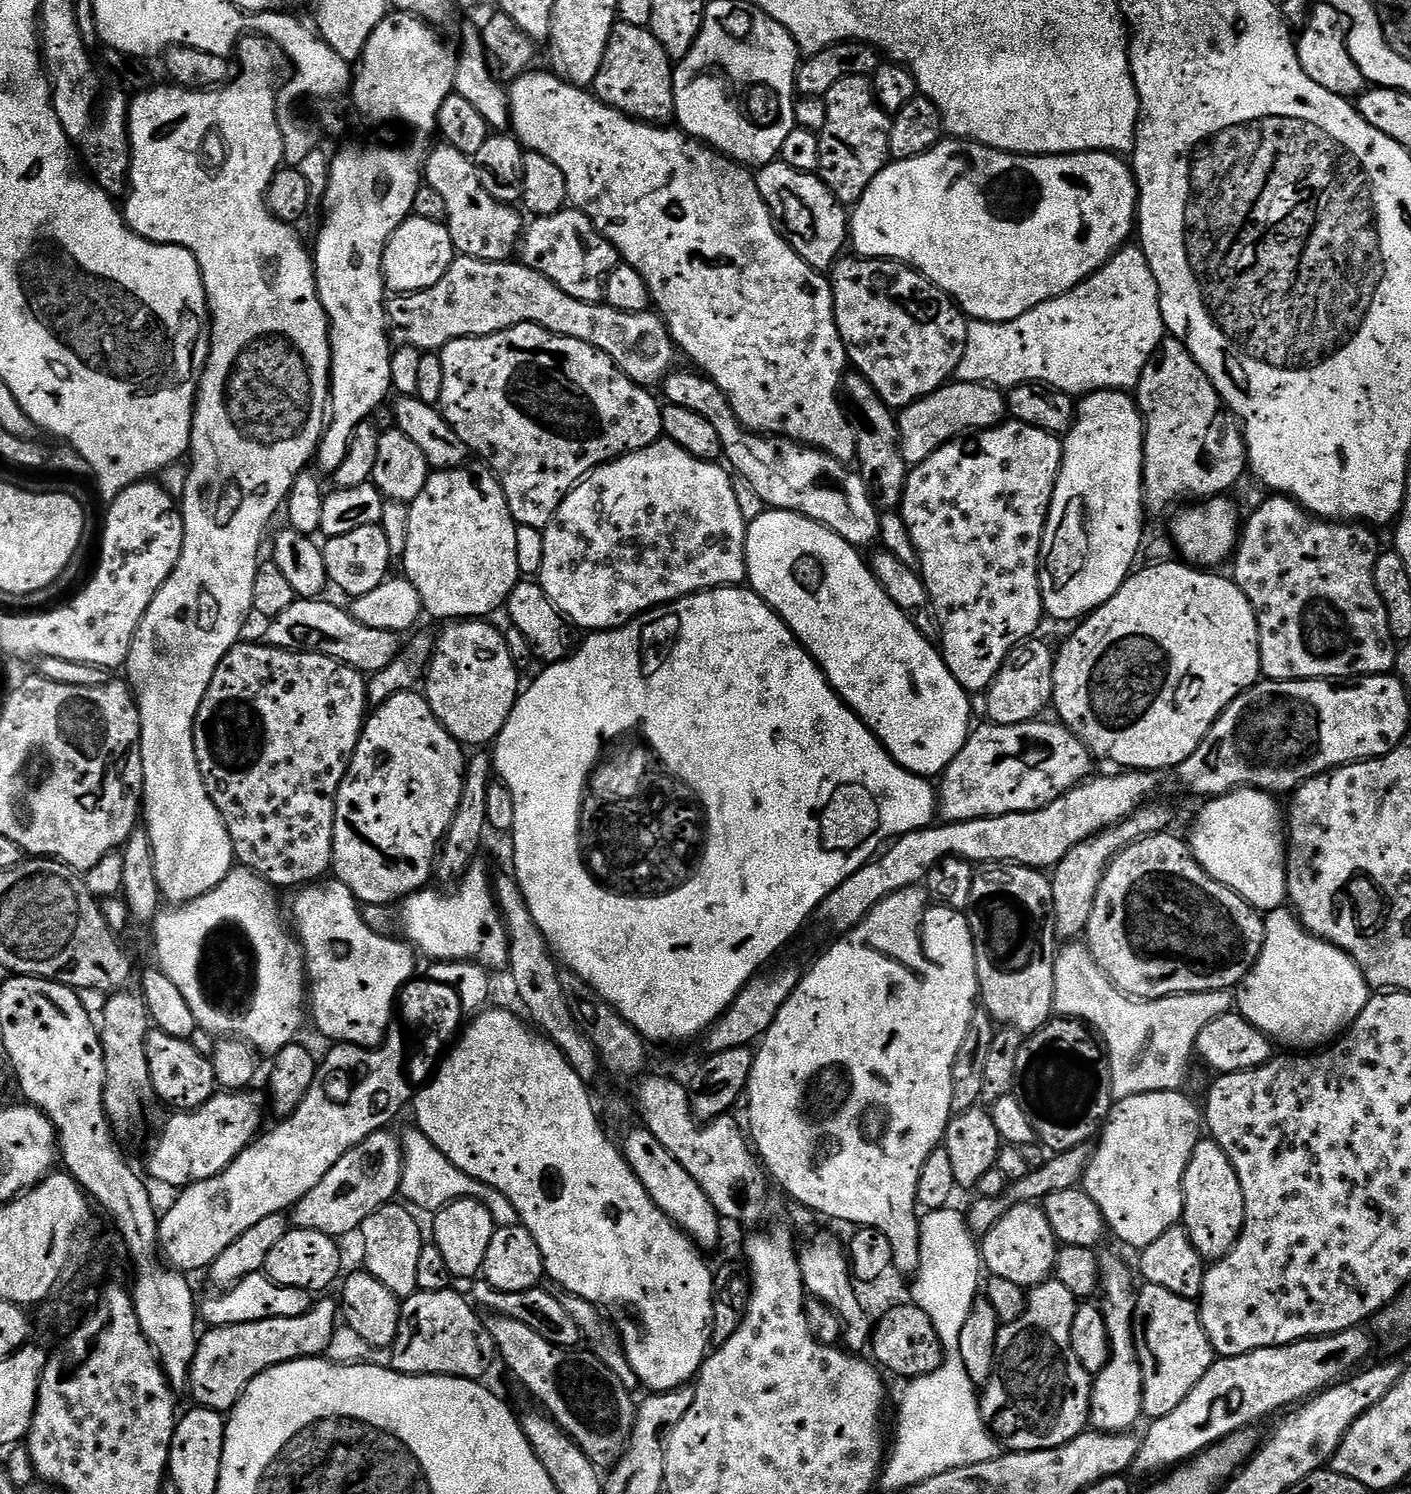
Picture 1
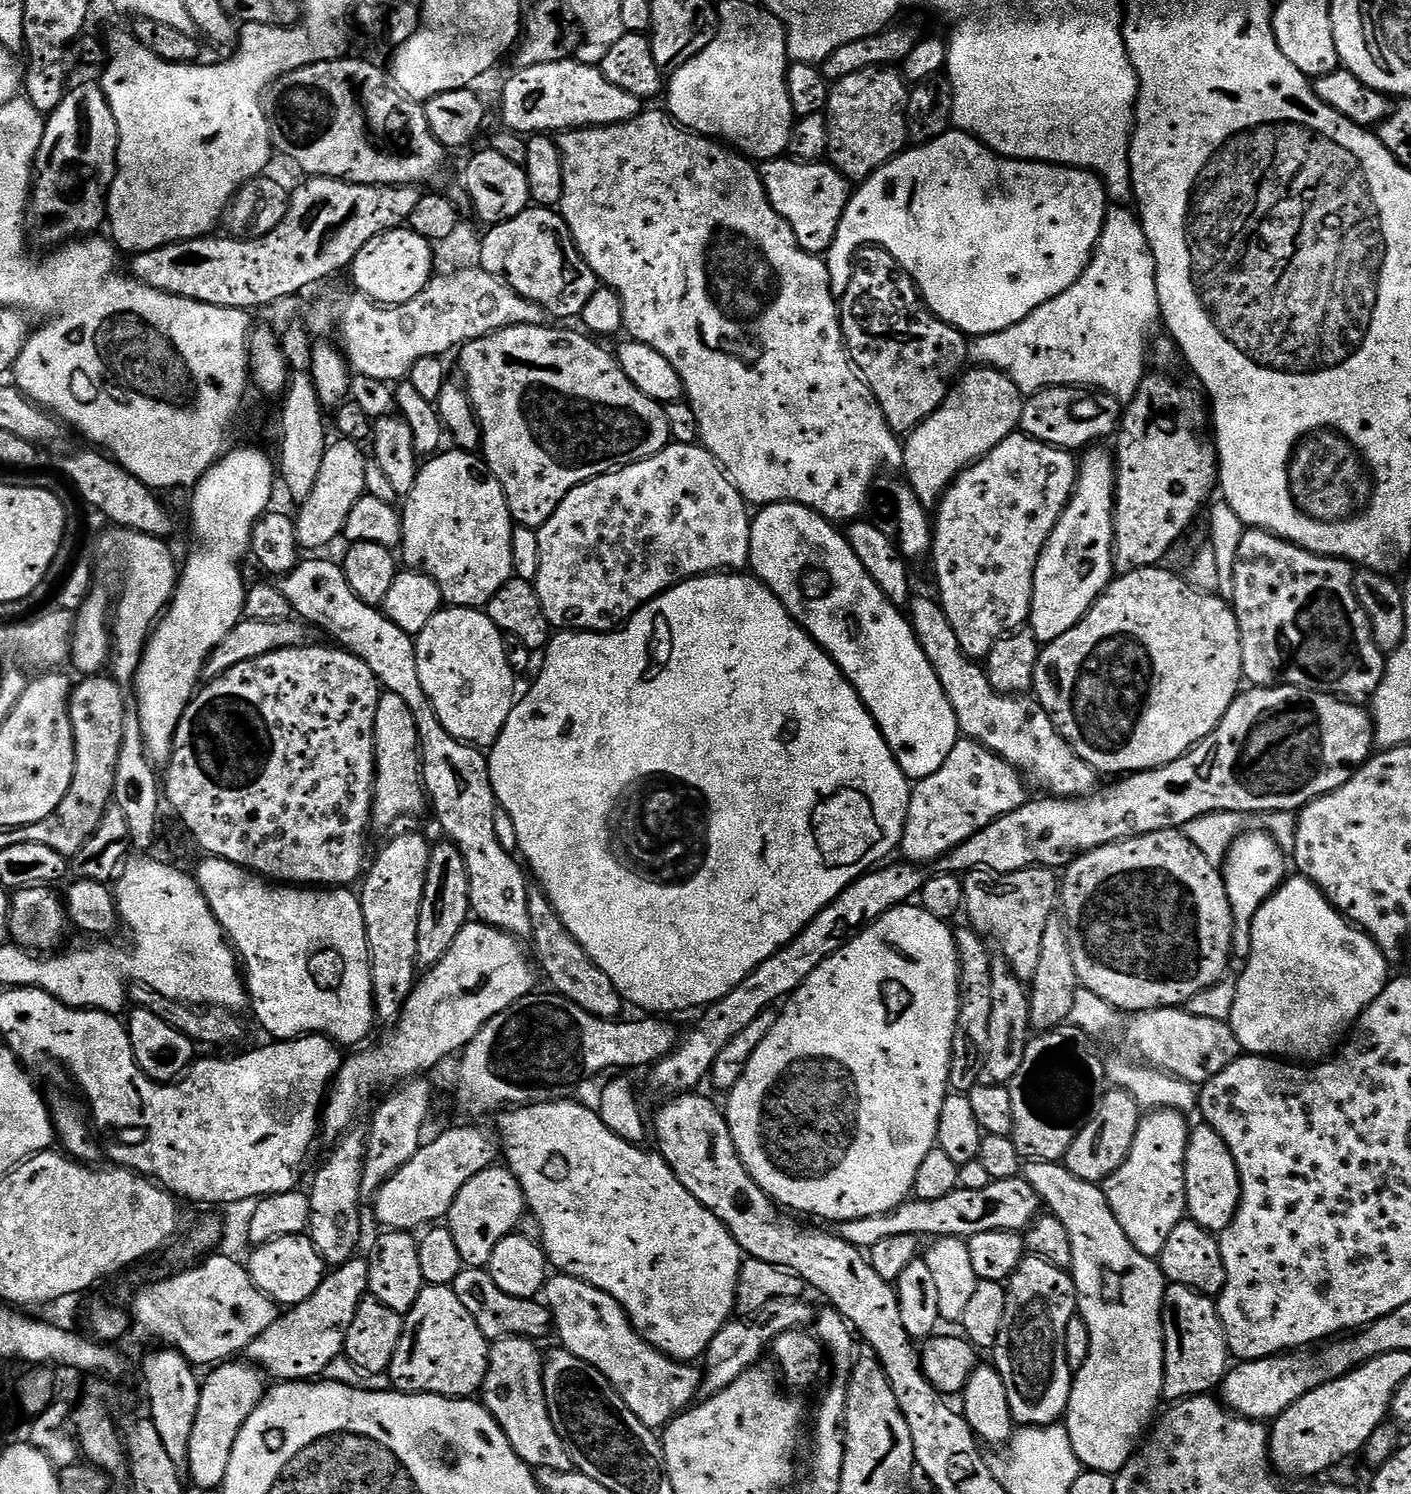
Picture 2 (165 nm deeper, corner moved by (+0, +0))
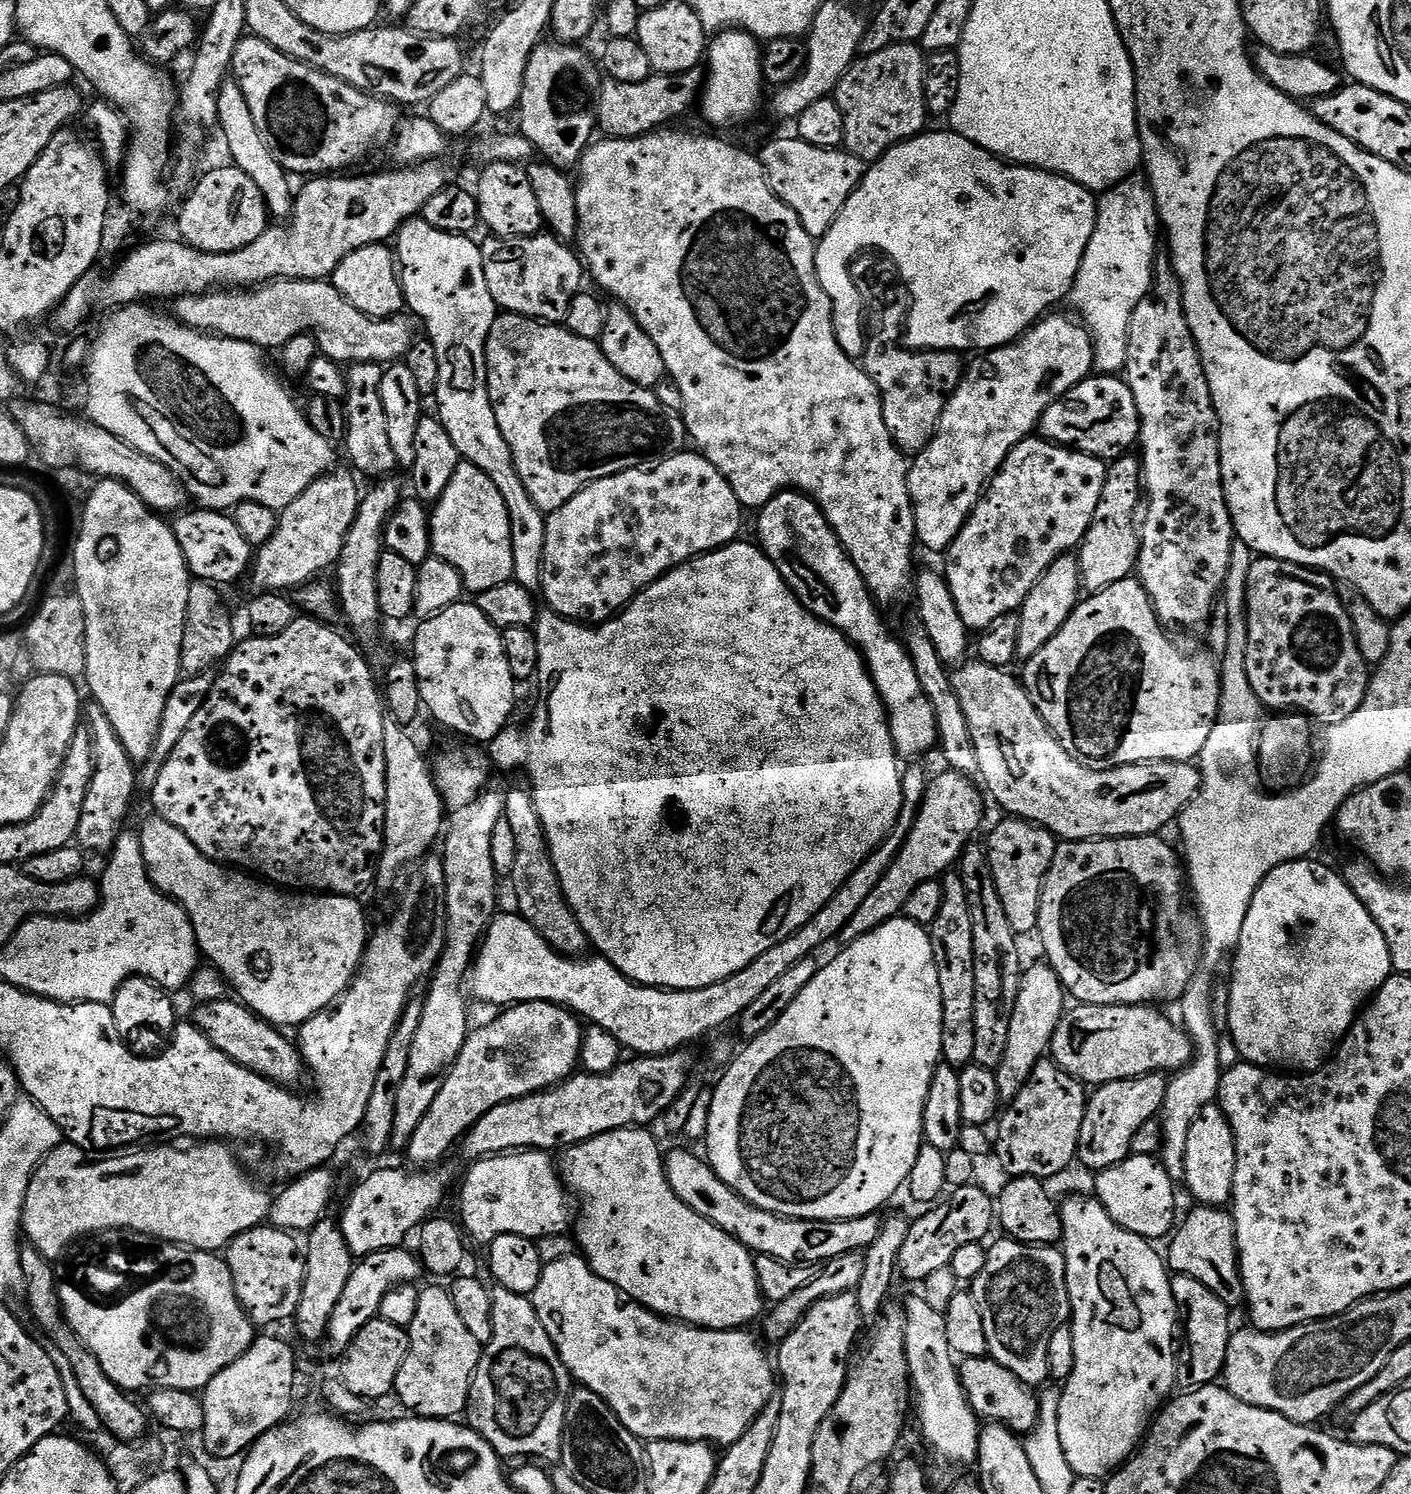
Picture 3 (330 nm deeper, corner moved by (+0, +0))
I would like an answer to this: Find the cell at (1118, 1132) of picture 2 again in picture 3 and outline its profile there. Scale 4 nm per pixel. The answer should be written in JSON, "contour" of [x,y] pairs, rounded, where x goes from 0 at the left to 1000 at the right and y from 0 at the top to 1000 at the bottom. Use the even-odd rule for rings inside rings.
{"contour":[[[822,719],[804,720],[779,726],[773,732],[771,742],[767,748],[767,759],[764,762],[763,770],[765,778],[768,778],[774,786],[779,786],[799,776],[802,773],[804,759],[821,748],[827,729],[828,723]]]}

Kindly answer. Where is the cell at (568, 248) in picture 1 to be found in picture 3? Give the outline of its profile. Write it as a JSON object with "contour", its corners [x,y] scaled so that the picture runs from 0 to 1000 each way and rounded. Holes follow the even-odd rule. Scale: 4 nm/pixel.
{"contour":[[[391,157],[342,161],[340,169],[344,181],[344,191],[347,191],[352,207],[375,212],[376,214],[399,215],[403,211],[404,202],[412,194],[411,187],[415,185],[412,172],[403,166],[405,165],[396,158]]]}

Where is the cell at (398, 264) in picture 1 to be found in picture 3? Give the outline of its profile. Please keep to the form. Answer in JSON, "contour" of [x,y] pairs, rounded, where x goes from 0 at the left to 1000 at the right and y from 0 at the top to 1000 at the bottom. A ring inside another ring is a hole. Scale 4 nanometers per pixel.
{"contour":[[[274,163],[257,165],[251,170],[245,170],[242,175],[235,181],[234,189],[251,205],[266,214],[273,214],[277,212],[284,211],[287,208],[286,192],[283,190],[282,172]]]}

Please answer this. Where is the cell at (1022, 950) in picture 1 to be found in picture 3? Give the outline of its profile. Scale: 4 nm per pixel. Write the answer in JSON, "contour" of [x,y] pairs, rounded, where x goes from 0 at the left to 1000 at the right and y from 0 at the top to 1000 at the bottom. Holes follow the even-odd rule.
{"contour":[[[712,548],[712,550],[700,560],[699,570],[702,582],[704,585],[704,590],[707,593],[707,600],[710,601],[710,606],[713,606],[713,614],[716,614],[716,620],[721,625],[734,624],[737,618],[737,604],[740,596],[740,588],[743,587],[744,580],[747,577],[749,560],[736,552],[730,552],[722,548]]]}

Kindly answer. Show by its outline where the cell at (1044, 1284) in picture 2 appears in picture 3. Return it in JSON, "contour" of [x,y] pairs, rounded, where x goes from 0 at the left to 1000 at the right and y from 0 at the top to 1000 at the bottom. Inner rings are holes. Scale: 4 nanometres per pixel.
{"contour":[[[709,829],[706,833],[700,835],[700,842],[696,853],[688,857],[689,868],[693,871],[693,878],[699,888],[700,904],[713,917],[716,917],[724,926],[729,928],[743,926],[743,904],[744,896],[758,884],[757,861],[755,861],[755,845],[754,839],[748,834],[723,833],[721,830]]]}

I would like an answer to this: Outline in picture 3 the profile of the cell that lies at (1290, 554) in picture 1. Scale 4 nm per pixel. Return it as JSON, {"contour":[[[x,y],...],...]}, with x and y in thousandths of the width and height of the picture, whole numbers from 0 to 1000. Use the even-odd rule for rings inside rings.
{"contour":[[[893,372],[888,374],[884,385],[884,394],[883,395],[884,401],[884,432],[883,432],[883,452],[886,454],[886,459],[889,459],[889,465],[891,469],[897,475],[904,474],[901,475],[921,475],[923,479],[929,481],[931,483],[936,482],[936,485],[950,485],[965,470],[970,464],[971,457],[971,446],[967,442],[967,438],[964,434],[964,430],[961,426],[960,419],[957,416],[955,405],[953,404],[953,400],[948,396],[948,389],[945,388],[940,383],[933,383],[932,380],[924,380],[922,378],[906,375],[902,372]]]}

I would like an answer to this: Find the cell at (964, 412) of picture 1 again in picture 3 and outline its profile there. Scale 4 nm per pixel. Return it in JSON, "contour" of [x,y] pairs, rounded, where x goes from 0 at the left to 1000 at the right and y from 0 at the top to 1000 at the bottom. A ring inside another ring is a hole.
{"contour":[[[743,210],[736,216],[731,218],[724,226],[724,229],[718,229],[712,231],[711,233],[704,233],[703,235],[699,236],[691,239],[692,241],[685,244],[683,247],[683,252],[681,253],[680,258],[678,259],[675,266],[670,269],[670,274],[668,274],[668,280],[663,286],[662,293],[653,301],[648,303],[648,307],[646,309],[644,315],[644,327],[645,328],[645,333],[646,334],[646,341],[649,345],[649,360],[653,365],[656,364],[661,369],[671,370],[672,367],[676,363],[676,360],[679,360],[679,357],[682,355],[683,350],[687,347],[687,344],[692,340],[692,337],[695,335],[700,326],[702,324],[703,321],[706,319],[706,315],[709,314],[713,309],[713,307],[716,304],[716,301],[719,301],[719,299],[721,299],[724,295],[729,294],[735,288],[738,277],[743,273],[748,268],[752,268],[755,263],[761,258],[764,258],[768,254],[770,254],[775,251],[777,238],[775,237],[775,232],[774,231],[774,225],[768,219],[765,214],[757,212],[746,212],[748,210]]]}

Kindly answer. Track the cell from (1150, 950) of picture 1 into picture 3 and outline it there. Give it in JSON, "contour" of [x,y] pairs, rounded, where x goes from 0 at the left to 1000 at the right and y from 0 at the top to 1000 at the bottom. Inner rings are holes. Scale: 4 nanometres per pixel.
{"contour":[[[817,558],[816,560],[792,560],[790,561],[780,561],[778,562],[755,562],[748,566],[748,571],[747,572],[747,577],[744,580],[743,583],[743,587],[740,588],[740,596],[738,597],[738,604],[737,604],[737,618],[736,619],[736,627],[740,631],[740,637],[741,639],[741,644],[747,650],[750,652],[750,655],[753,657],[755,665],[758,667],[760,667],[760,670],[767,671],[767,672],[810,672],[813,673],[814,671],[822,671],[819,669],[831,669],[831,671],[836,670],[836,667],[839,666],[839,664],[841,663],[845,659],[845,654],[848,653],[849,646],[852,643],[852,629],[850,626],[848,627],[845,624],[839,624],[836,627],[833,629],[831,627],[831,624],[828,622],[828,610],[830,609],[831,605],[833,605],[836,602],[836,591],[841,589],[841,581],[838,578],[837,574],[835,572],[835,570],[833,570],[826,563],[824,562],[824,559]]]}

